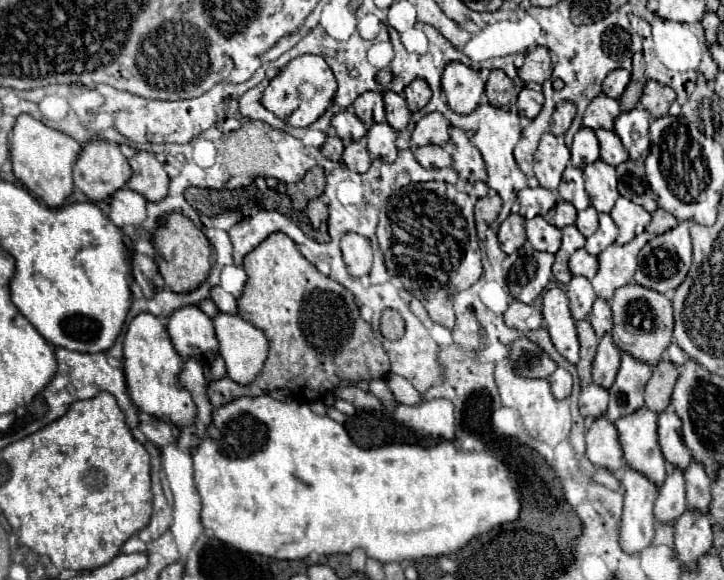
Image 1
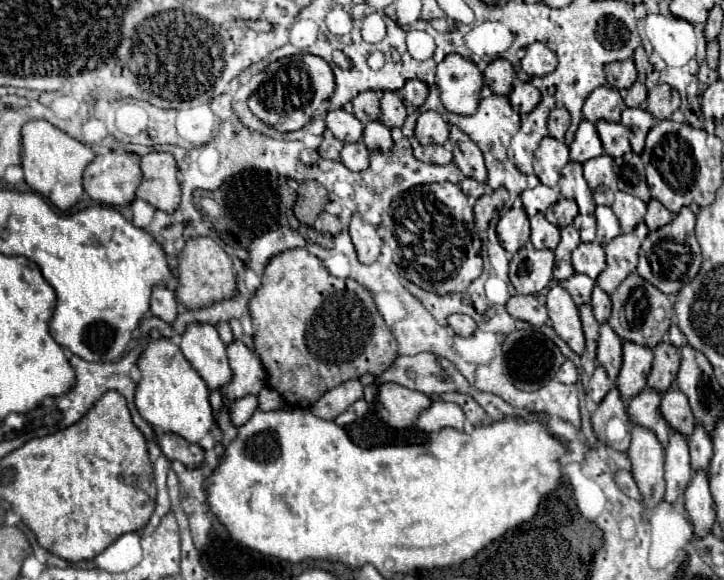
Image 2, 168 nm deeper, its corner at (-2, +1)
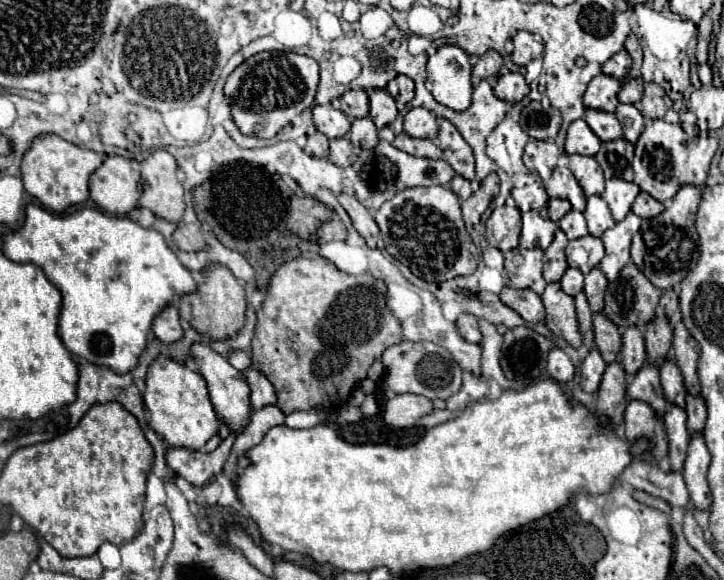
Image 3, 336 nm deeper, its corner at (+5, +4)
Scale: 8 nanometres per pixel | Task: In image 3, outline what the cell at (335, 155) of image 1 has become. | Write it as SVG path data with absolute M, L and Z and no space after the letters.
M313 132L307 138L307 146L303 148L309 156L327 156L329 154L329 140L321 132Z

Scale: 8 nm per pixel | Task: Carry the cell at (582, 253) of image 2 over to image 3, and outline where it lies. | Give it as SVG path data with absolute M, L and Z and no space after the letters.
M583 236L577 240L571 240L567 244L567 262L573 268L579 268L583 274L587 274L591 268L599 266L601 258L605 256L605 248L601 238L595 236Z

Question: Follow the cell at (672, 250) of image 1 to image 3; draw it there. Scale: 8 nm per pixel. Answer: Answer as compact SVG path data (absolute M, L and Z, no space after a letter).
M681 186L671 204L659 216L643 220L641 224L645 246L633 246L633 260L659 290L671 290L675 284L679 284L701 256L699 234L695 230L695 214L701 202L701 194L703 190L699 186Z

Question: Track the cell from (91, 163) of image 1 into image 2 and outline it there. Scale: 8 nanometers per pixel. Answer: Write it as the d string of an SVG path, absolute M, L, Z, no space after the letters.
M128 153L96 155L84 169L84 191L90 199L106 205L128 205L140 181L140 165Z

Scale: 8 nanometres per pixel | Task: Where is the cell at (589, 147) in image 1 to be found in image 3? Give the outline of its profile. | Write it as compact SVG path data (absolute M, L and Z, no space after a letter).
M577 120L567 128L567 140L565 140L565 152L567 154L583 154L583 156L595 156L601 146L601 140L593 130L587 126L585 120Z

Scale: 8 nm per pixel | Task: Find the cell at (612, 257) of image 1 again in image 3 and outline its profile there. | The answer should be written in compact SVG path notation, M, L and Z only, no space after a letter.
M629 212L621 222L617 222L613 228L605 230L601 240L605 246L605 258L601 260L599 268L605 272L607 280L615 280L625 264L631 262L629 246L633 234L637 234L641 226L641 218Z

